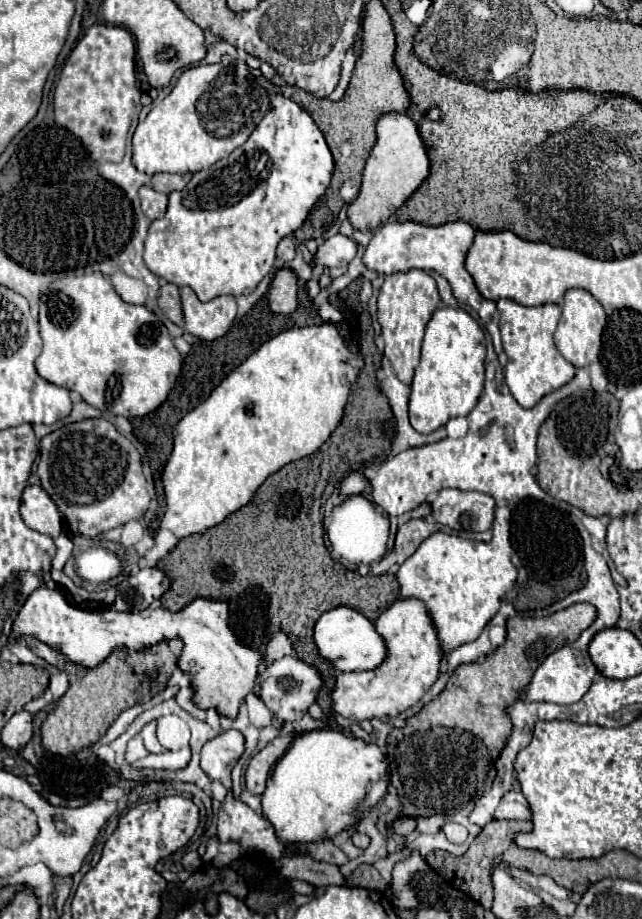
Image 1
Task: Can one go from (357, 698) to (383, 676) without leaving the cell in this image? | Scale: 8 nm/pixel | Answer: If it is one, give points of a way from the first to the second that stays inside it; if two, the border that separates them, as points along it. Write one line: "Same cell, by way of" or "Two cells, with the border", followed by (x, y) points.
Same cell, by way of (373, 692)

